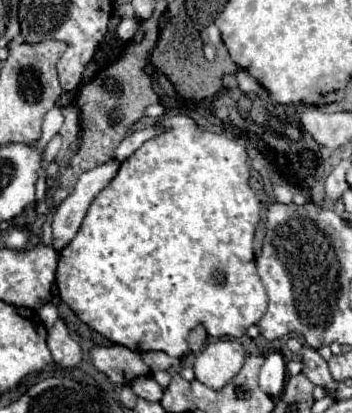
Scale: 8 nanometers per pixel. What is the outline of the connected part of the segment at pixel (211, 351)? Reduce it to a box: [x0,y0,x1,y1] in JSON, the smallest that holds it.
[194,339,246,389]

